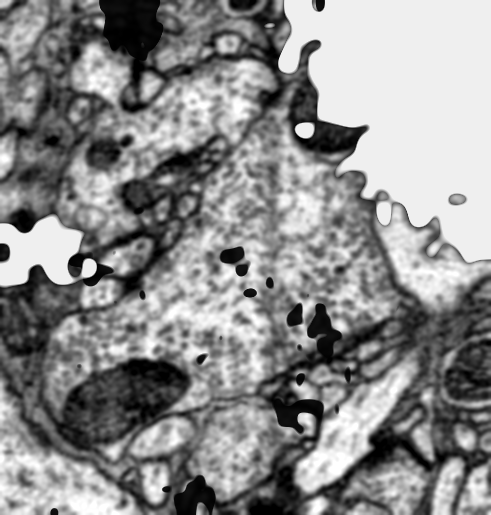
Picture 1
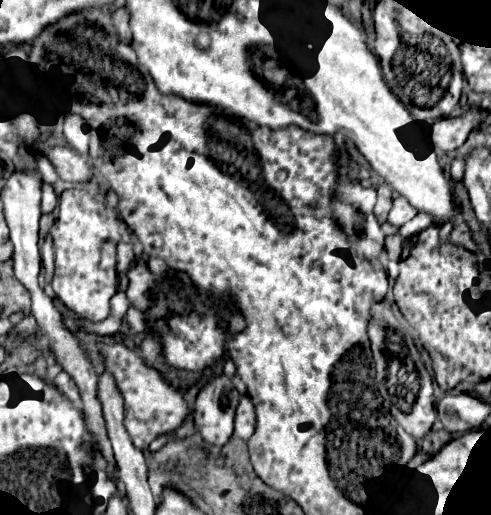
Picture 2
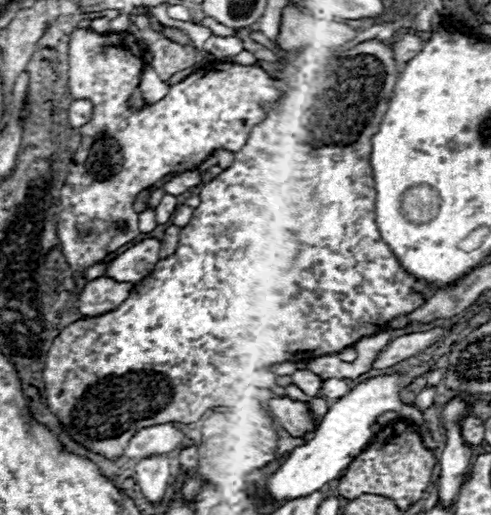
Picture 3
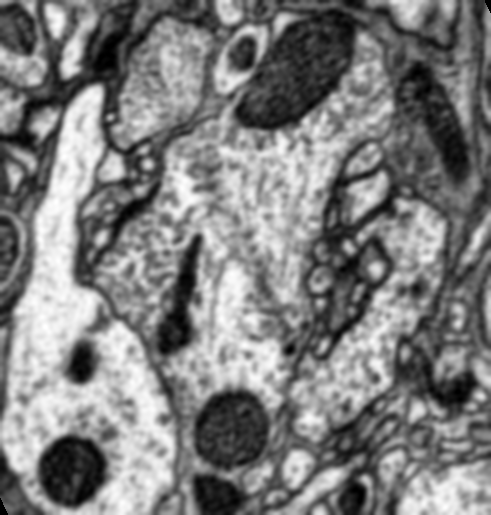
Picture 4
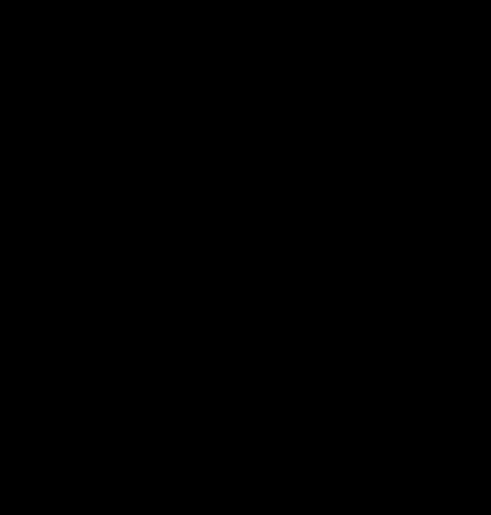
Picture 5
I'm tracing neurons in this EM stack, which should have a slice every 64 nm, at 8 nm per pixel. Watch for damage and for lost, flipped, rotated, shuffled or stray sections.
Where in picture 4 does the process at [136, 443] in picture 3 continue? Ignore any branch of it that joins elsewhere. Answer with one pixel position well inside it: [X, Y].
[238, 60]

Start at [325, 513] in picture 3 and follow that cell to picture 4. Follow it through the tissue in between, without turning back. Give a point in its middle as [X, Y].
[54, 16]

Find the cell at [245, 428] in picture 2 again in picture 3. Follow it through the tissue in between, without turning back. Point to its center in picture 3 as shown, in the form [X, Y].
[103, 295]

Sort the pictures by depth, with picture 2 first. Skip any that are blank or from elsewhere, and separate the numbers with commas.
2, 4, 1, 3

